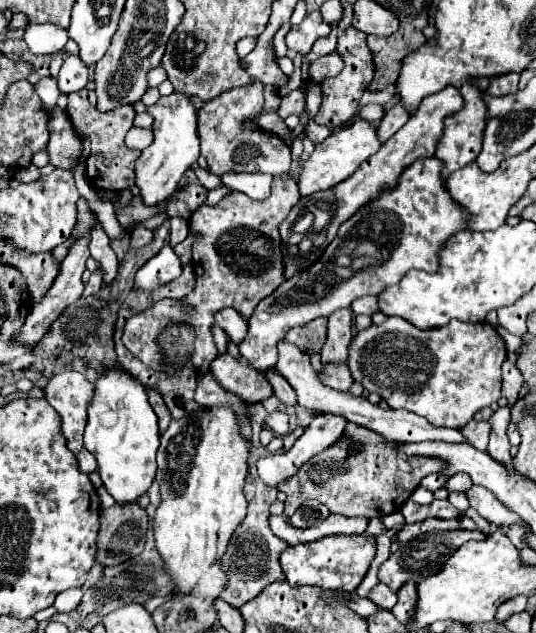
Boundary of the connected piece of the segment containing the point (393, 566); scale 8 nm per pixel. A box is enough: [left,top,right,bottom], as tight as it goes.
[378,530,486,592]

